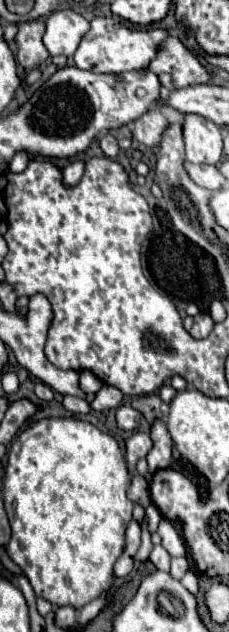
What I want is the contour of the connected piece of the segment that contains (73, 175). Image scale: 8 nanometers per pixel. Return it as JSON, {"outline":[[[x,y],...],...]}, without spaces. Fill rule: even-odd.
{"outline":[[[72,162],[62,170],[62,178],[66,186],[76,186],[84,174],[84,162]]]}

